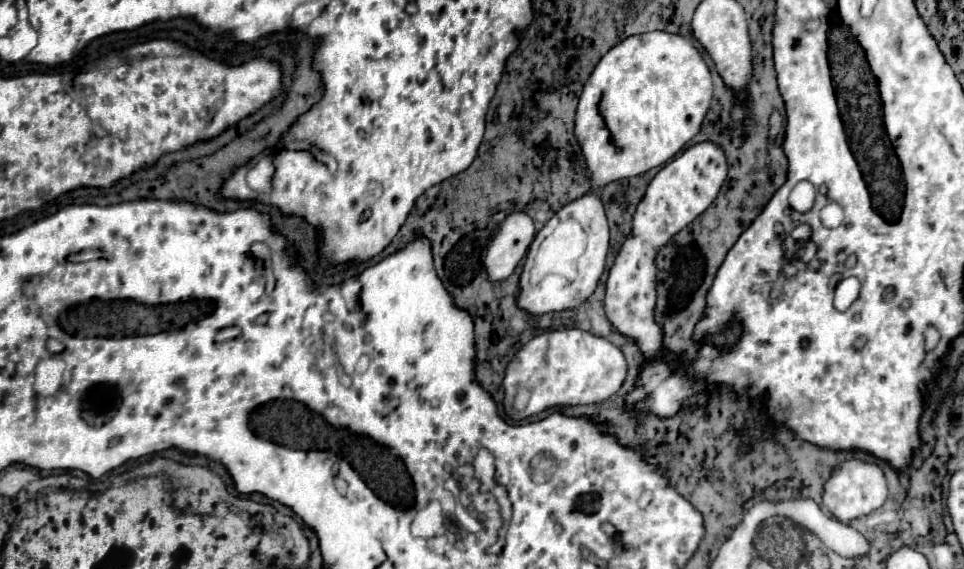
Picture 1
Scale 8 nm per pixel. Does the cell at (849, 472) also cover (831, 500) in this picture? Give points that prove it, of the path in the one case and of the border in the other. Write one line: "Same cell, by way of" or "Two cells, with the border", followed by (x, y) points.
Same cell, by way of (839, 488)

